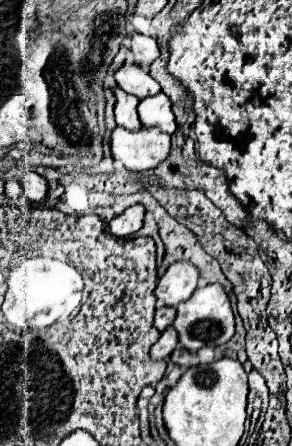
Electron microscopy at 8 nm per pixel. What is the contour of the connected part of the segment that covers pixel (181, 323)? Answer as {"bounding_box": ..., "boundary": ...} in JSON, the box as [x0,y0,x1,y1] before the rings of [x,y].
{"bounding_box":[173,284,235,352],"boundary":[[[207,284],[203,288],[197,288],[189,300],[185,300],[183,304],[177,306],[177,318],[175,318],[173,326],[179,334],[181,346],[187,348],[189,352],[197,352],[205,344],[219,346],[219,344],[229,342],[235,334],[235,320],[233,320],[233,312],[231,312],[229,296],[225,294],[223,286]]]}

